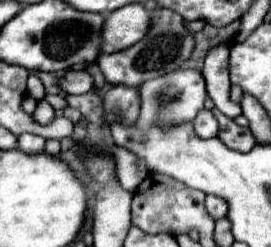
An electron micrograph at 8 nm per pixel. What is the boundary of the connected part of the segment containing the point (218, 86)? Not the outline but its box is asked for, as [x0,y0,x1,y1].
[203,43,241,117]

